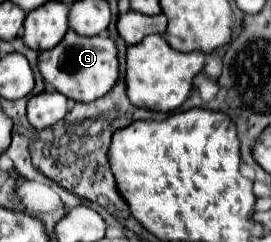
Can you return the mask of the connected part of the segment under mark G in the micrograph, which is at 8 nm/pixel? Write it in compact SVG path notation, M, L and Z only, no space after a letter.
M69 30L61 44L39 54L37 68L43 80L53 84L57 92L77 102L93 102L105 96L117 82L119 76L117 48L115 42L107 36L77 36L77 32Z

